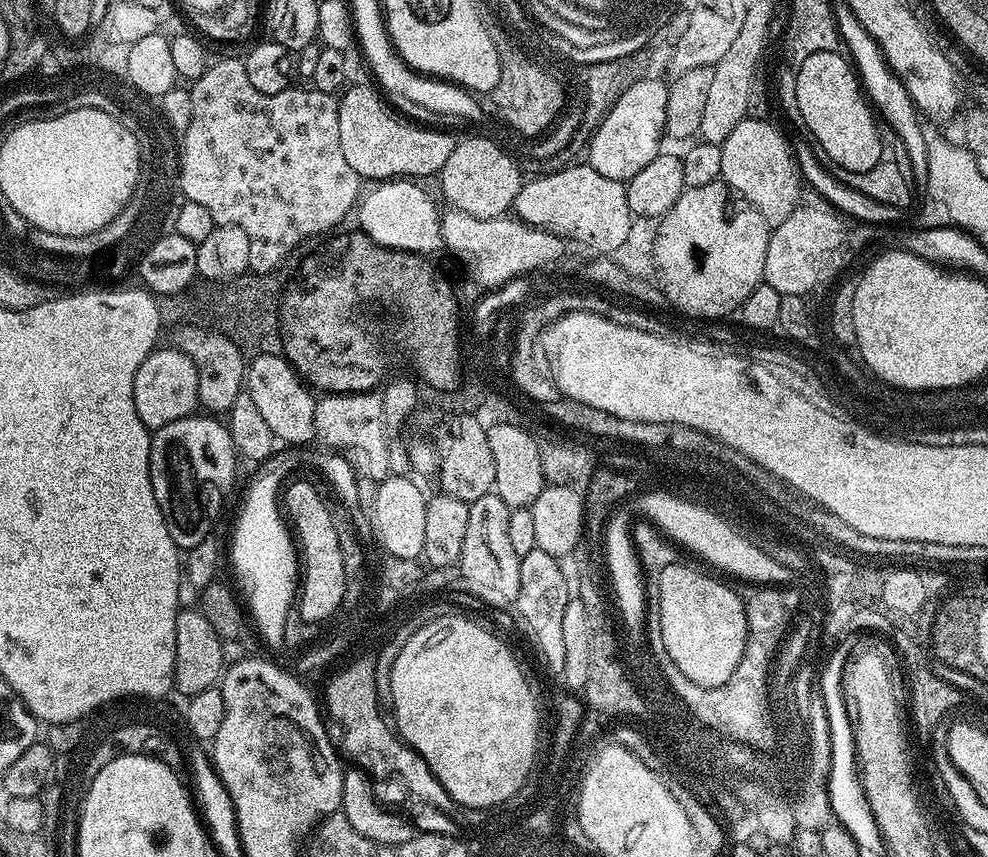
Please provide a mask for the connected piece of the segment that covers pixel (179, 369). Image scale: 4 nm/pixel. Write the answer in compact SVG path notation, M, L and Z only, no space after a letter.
M175 346L157 347L134 374L134 410L149 430L170 426L184 416L191 415L198 404L197 367L188 355Z

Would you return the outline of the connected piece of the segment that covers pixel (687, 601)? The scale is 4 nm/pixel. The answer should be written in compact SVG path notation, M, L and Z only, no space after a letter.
M684 562L666 566L661 578L654 585L656 596L660 599L658 611L661 620L661 636L665 642L667 654L676 656L676 664L691 682L702 687L722 686L741 662L743 648L748 645L748 623L744 613L744 603L735 587L727 588L720 580L707 576L704 572L695 572L687 568Z

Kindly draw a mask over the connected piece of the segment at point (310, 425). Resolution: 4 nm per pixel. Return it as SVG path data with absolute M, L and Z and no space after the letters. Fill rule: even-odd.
M274 354L253 355L246 368L246 391L250 398L254 398L262 418L270 425L277 441L288 446L304 446L315 437L314 410L317 397L283 357Z

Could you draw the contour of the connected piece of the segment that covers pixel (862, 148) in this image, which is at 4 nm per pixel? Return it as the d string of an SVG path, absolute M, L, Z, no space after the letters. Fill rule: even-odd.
M832 51L810 54L796 71L797 106L794 112L795 115L800 115L809 134L816 139L815 147L821 153L824 151L837 164L837 169L868 171L877 165L878 158L881 157L881 129L876 126L877 117L866 99L853 65L843 55L840 57Z

